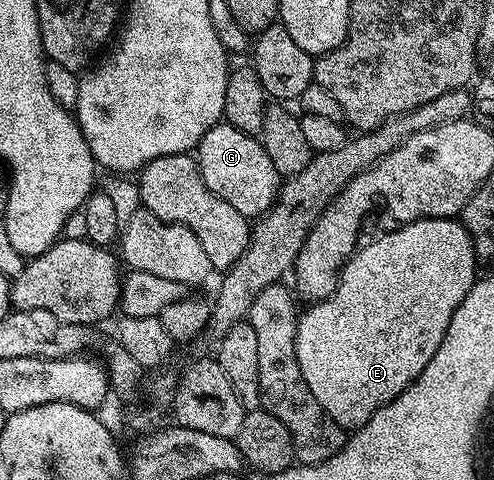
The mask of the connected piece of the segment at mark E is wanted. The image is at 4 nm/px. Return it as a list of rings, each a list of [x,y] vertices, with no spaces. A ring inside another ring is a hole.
[[[418,218],[416,222],[391,228],[368,246],[360,245],[339,271],[335,291],[299,314],[295,351],[301,376],[309,384],[309,392],[313,392],[313,400],[344,431],[354,432],[364,426],[373,412],[397,400],[425,372],[425,364],[433,360],[437,348],[441,348],[441,340],[445,340],[453,312],[457,312],[477,281],[475,266],[473,240],[462,221]]]

